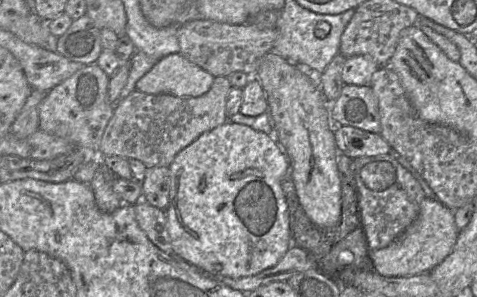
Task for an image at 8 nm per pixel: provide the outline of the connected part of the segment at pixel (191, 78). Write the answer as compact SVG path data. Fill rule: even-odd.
M173 53L159 59L137 81L136 90L146 94L199 97L211 88L214 78L179 53Z

